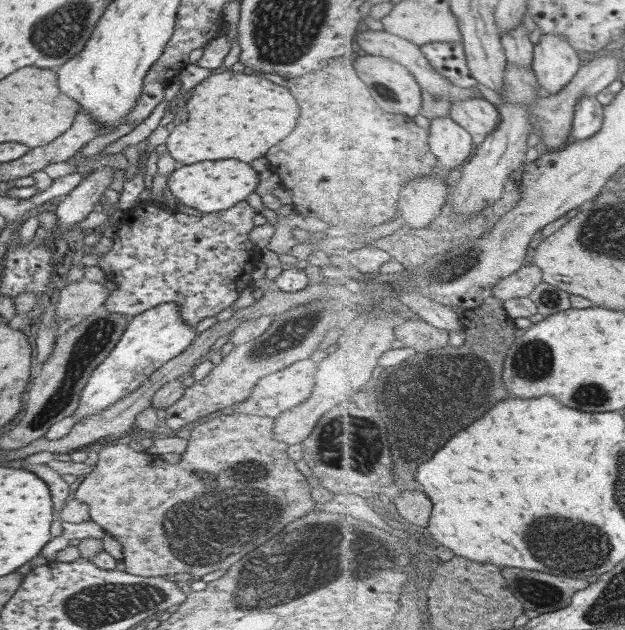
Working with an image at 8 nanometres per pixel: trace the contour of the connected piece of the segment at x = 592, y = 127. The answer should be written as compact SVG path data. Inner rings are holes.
M594 96L582 97L575 112L571 137L575 142L592 138L604 122L604 106Z

